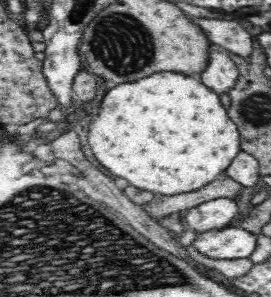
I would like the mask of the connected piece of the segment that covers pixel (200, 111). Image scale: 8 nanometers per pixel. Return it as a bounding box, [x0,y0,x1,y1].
[88,73,242,197]

